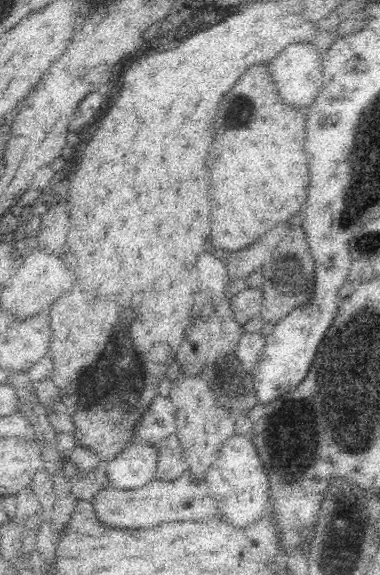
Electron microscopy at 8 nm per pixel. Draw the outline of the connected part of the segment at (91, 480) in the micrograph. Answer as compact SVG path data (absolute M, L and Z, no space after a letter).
M71 461L62 463L64 476L70 484L70 493L78 500L90 501L96 493L107 487L107 477L104 466L88 471L80 471Z

